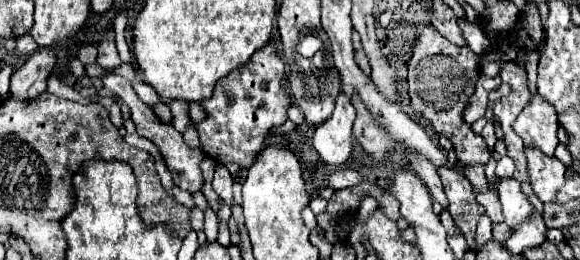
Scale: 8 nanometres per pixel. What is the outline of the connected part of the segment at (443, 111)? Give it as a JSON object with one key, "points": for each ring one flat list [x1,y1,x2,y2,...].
{"points":[[427,24,421,28,419,38,415,40,415,52,409,62,409,96,411,96,411,106,417,114,427,118,435,132,445,134,453,142,453,150,459,158,459,162,467,166,475,164,487,164,489,160,489,150,485,140,471,130,463,122,463,108,467,106,469,96,475,90,475,82,479,76,479,56,471,52,469,46,453,46,449,40,445,40,433,24]]}

